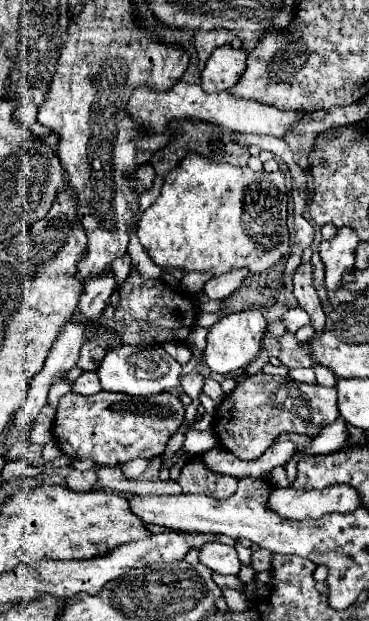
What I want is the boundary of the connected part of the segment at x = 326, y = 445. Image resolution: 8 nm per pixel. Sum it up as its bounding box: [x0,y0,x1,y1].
[284,416,348,482]

